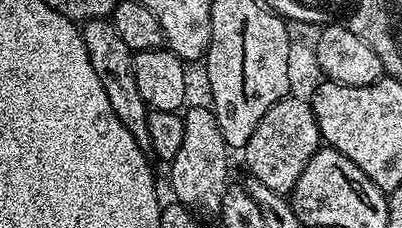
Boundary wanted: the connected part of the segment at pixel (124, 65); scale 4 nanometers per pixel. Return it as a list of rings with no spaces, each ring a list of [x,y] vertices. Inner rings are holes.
[[[96,17],[84,22],[80,26],[81,38],[87,47],[87,56],[91,58],[91,67],[95,70],[95,76],[99,84],[103,86],[103,92],[111,103],[119,123],[135,135],[135,139],[142,147],[148,146],[149,136],[147,135],[147,115],[150,108],[146,105],[143,95],[139,95],[139,83],[135,83],[135,67],[133,66],[133,50],[123,43],[119,31],[115,31],[112,20],[104,17]]]

